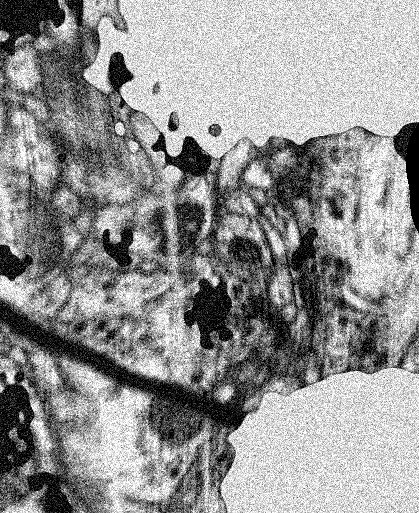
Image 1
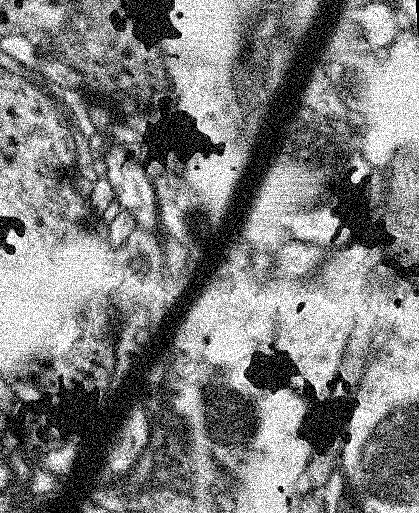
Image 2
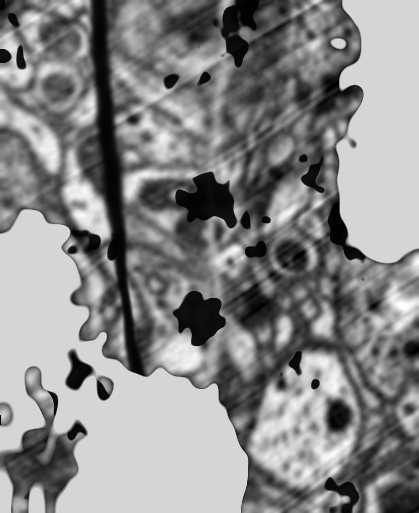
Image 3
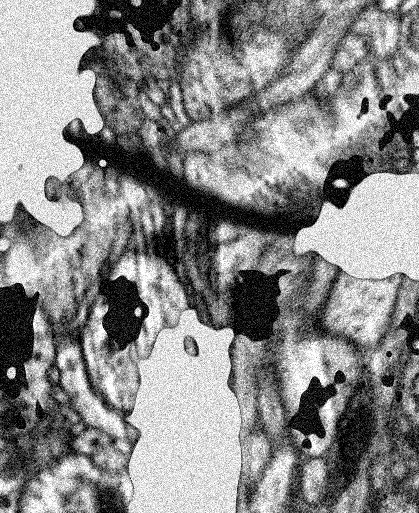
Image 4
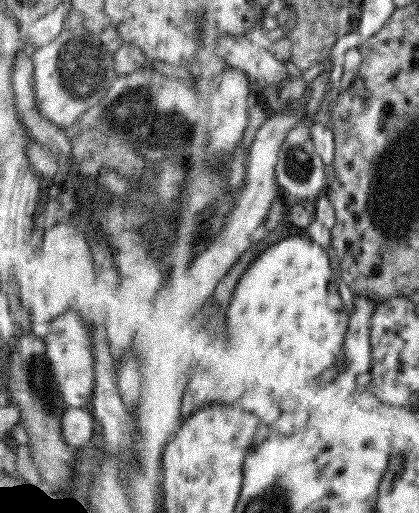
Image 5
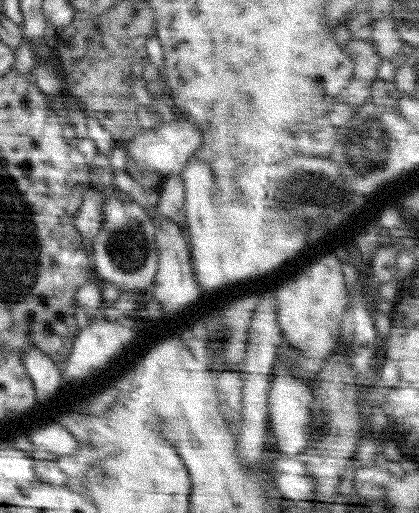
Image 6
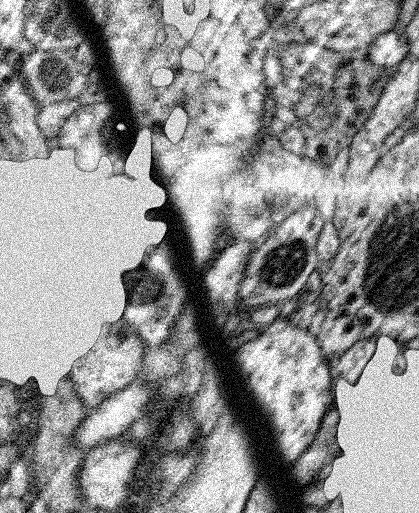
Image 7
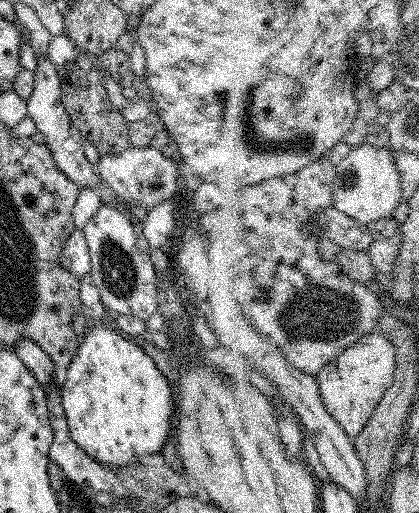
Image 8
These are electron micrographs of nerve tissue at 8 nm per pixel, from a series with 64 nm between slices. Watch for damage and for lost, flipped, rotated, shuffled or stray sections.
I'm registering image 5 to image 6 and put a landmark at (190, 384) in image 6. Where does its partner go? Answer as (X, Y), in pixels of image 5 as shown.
(162, 353)

